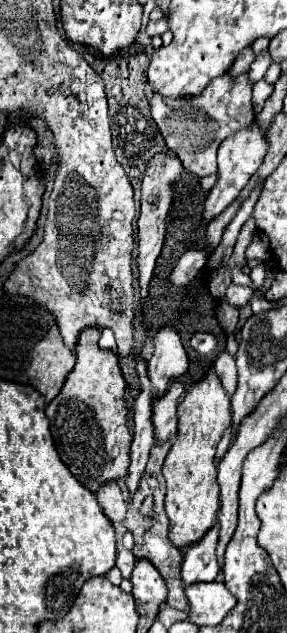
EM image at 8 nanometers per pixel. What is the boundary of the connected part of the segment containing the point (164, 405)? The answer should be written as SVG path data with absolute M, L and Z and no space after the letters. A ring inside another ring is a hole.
M173 382L165 396L153 402L153 424L155 424L155 444L169 442L177 434L177 402L183 394L181 382Z

